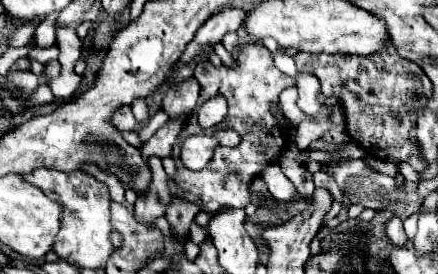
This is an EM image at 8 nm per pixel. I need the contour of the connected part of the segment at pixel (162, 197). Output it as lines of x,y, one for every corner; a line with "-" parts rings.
150,157
148,167
152,171
152,183
148,185
148,191
140,193
134,203
136,221
142,225
152,225
158,217
164,217
170,199
170,189
166,183
168,177
164,173
160,157

